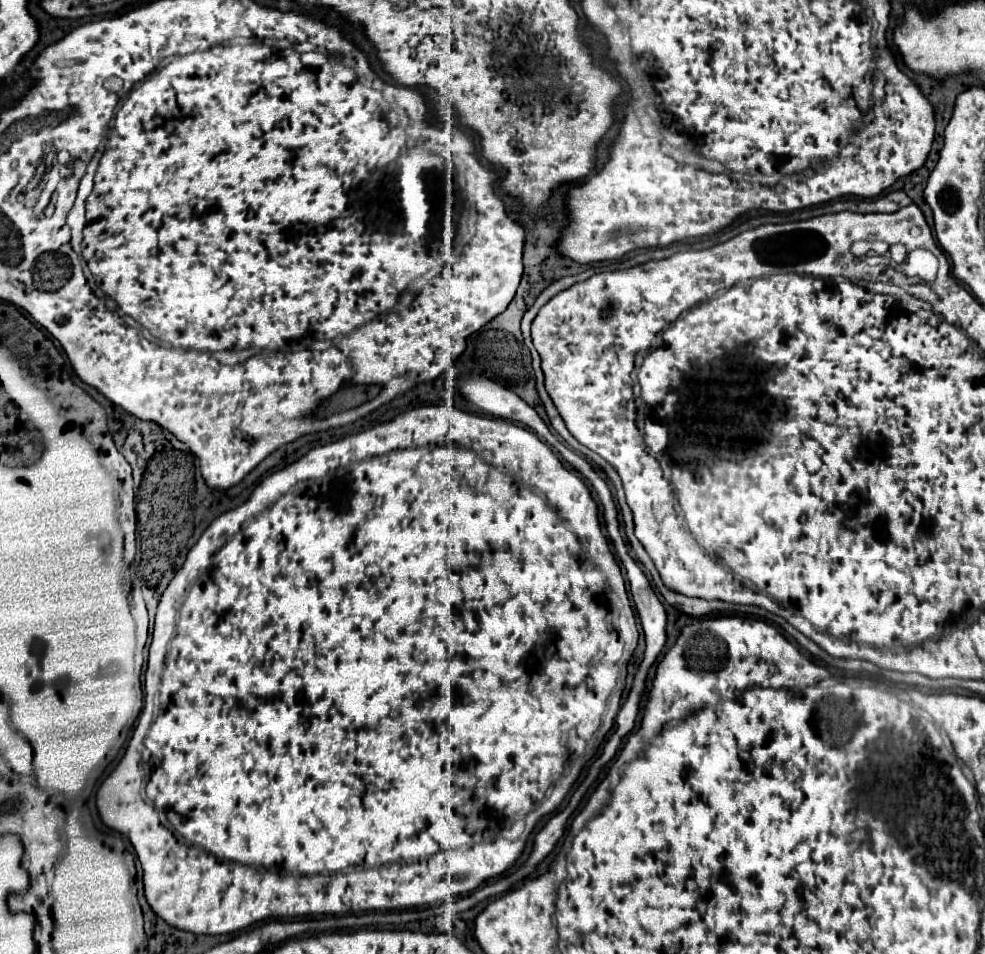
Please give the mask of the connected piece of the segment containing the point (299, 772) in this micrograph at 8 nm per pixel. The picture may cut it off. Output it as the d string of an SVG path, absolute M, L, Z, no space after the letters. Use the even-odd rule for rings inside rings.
M454 405L408 409L386 423L310 449L296 463L266 477L244 505L216 517L188 551L184 565L162 593L148 649L144 709L124 757L112 771L118 779L114 779L114 787L106 783L106 787L98 789L96 807L106 827L130 839L144 873L144 897L152 911L170 927L194 935L226 935L270 919L406 909L474 891L480 883L502 875L518 861L538 821L558 810L581 770L614 727L627 665L638 645L639 634L621 568L602 535L598 505L584 481L574 471L568 471L532 431L512 421L472 413L462 413L458 419L458 411ZM512 475L518 475L524 483L518 483ZM558 513L570 527L558 519ZM157 696L158 711L152 723L152 701ZM143 740L152 763L150 781L144 790L144 777L139 769ZM143 793L154 807L144 803ZM122 795L134 795L134 807L122 803ZM478 799L484 799L482 813L474 803ZM514 801L524 801L524 809L510 809ZM161 817L174 825L186 843L201 843L204 851L178 845L170 830L160 825Z

